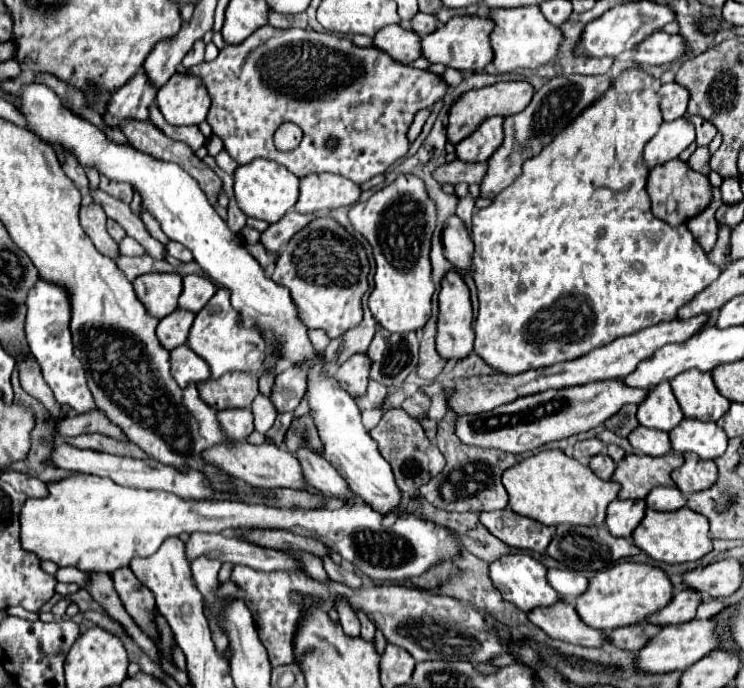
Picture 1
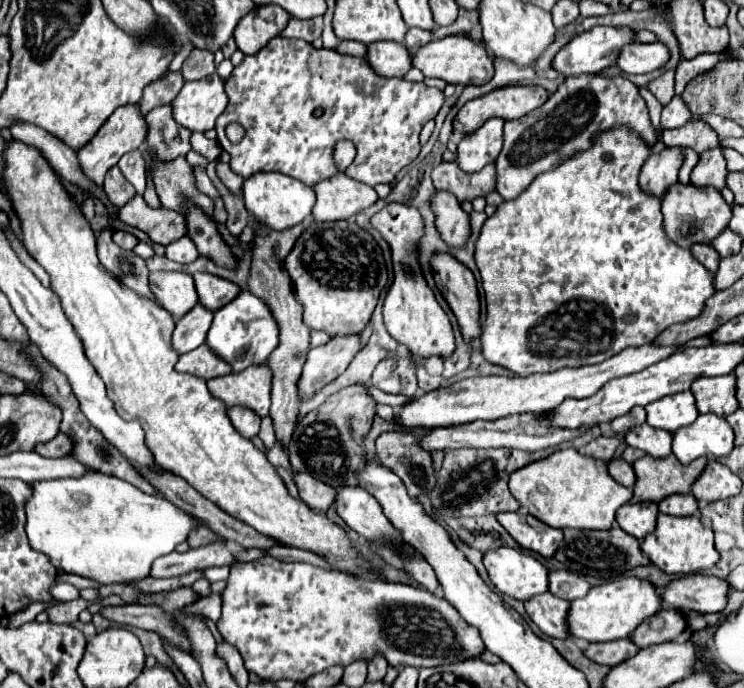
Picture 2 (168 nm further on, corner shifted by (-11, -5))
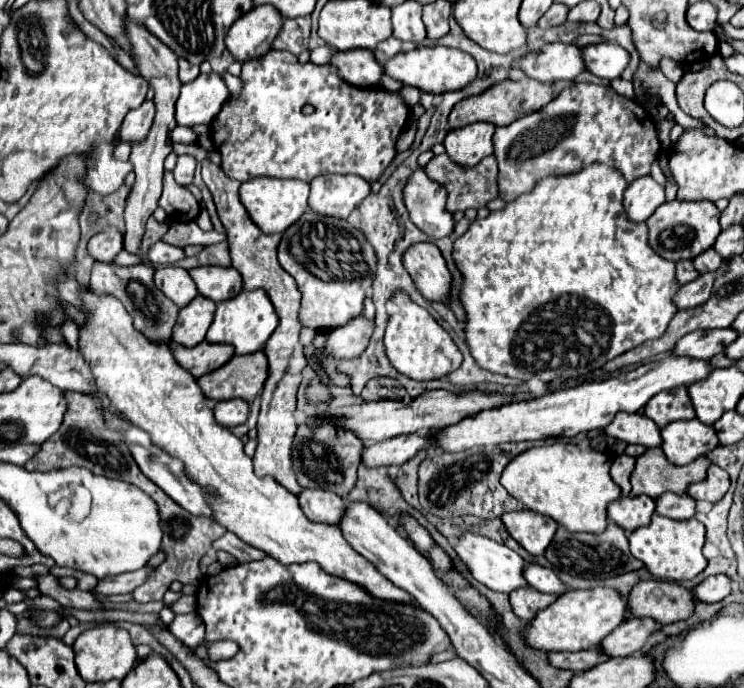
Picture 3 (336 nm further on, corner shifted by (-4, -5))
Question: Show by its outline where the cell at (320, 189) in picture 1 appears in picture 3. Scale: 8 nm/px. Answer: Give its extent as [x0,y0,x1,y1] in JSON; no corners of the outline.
[309,175,371,219]

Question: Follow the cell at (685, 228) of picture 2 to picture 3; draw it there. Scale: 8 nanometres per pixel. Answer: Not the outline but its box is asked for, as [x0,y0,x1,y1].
[647,201,719,259]

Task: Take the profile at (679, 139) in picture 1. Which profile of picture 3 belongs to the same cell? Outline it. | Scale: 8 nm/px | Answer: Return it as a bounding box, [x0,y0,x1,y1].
[625,175,665,221]

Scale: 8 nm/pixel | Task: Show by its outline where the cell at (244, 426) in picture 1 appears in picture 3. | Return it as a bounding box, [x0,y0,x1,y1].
[213,399,249,427]

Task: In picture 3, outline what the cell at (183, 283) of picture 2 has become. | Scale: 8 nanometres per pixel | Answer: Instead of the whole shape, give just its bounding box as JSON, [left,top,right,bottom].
[153,267,197,309]

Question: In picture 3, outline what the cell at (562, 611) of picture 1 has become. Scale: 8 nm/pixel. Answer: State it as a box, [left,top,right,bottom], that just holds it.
[509,587,557,623]

